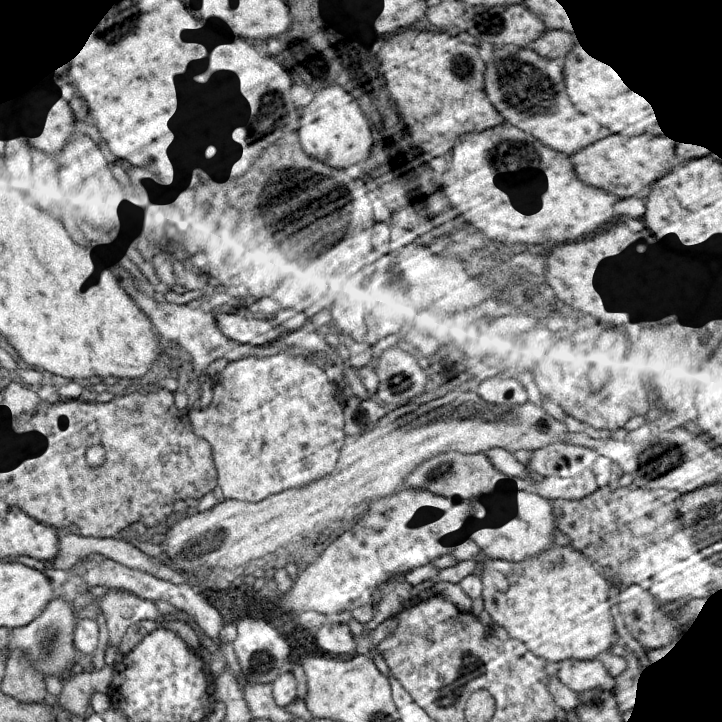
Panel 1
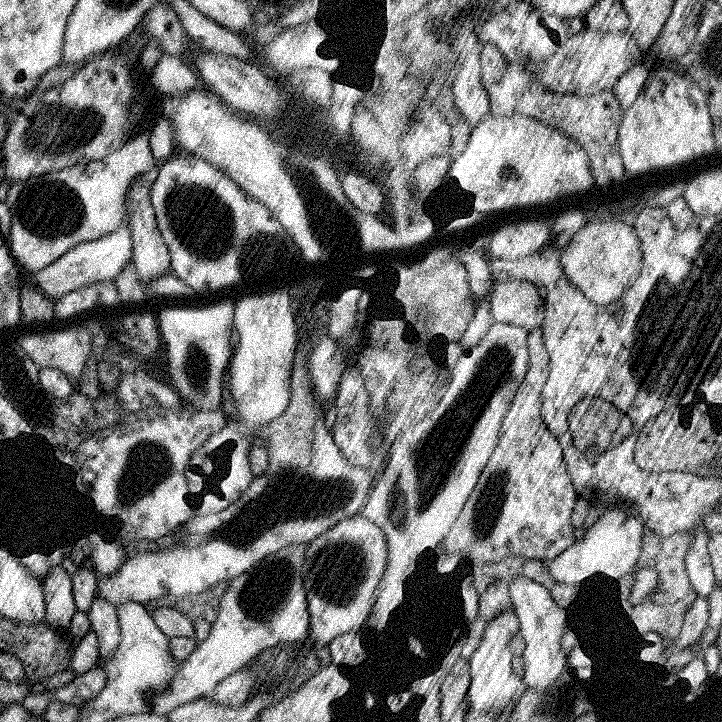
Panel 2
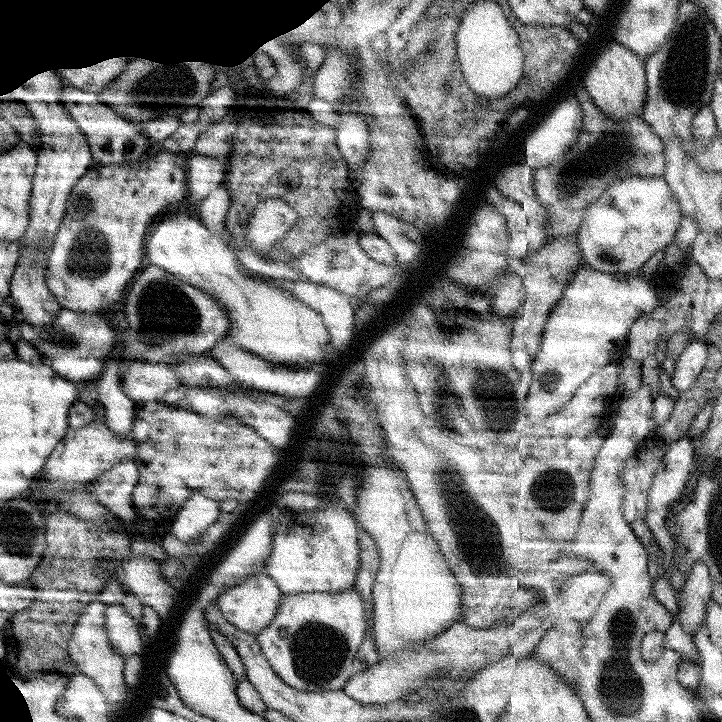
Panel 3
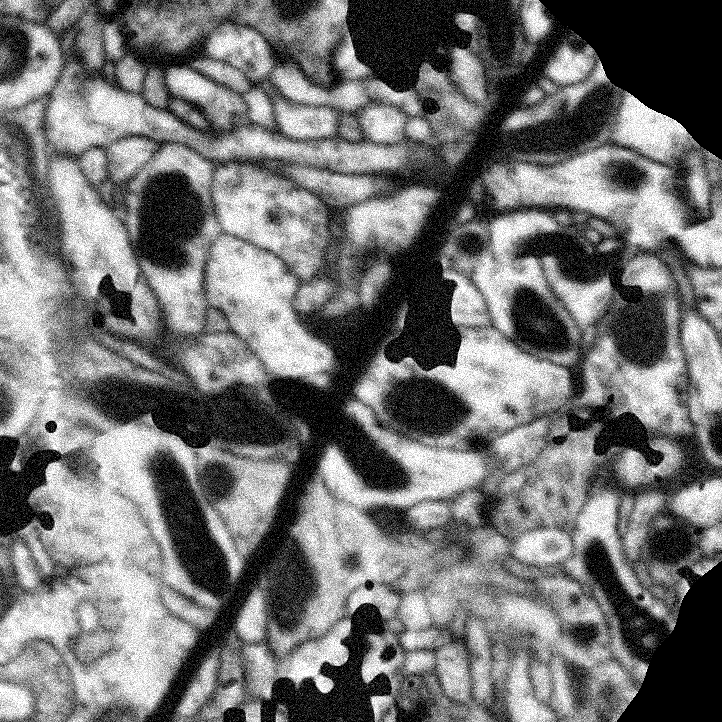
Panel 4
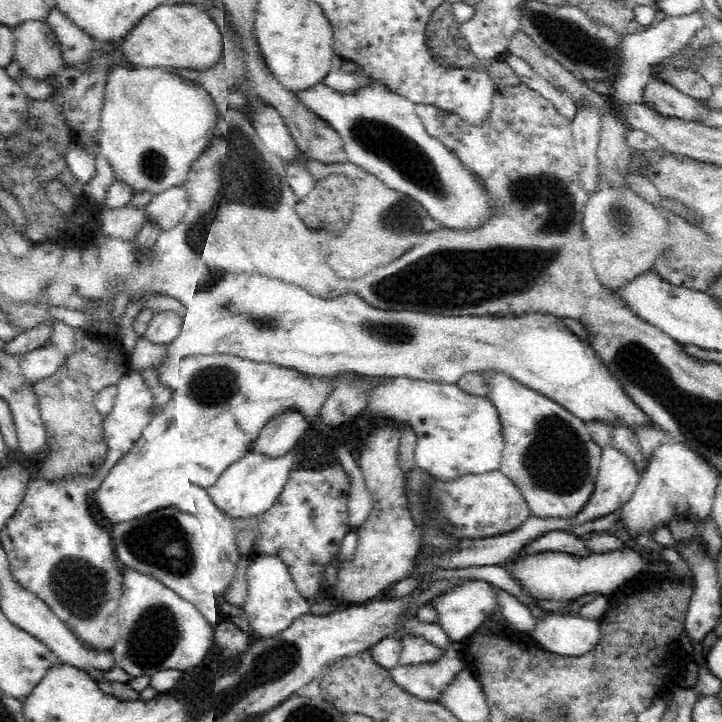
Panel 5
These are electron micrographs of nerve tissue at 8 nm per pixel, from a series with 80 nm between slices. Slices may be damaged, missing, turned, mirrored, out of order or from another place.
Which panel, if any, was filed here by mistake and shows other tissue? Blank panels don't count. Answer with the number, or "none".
1

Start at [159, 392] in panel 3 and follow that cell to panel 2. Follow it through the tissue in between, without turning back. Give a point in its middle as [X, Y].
[225, 246]

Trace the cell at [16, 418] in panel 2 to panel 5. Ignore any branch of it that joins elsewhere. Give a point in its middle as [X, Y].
[414, 650]

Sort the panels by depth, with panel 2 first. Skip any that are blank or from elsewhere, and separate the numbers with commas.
2, 4, 5, 3

